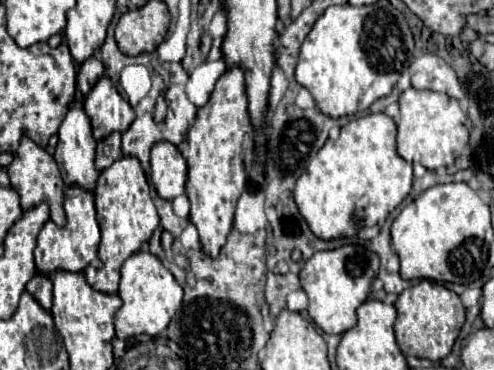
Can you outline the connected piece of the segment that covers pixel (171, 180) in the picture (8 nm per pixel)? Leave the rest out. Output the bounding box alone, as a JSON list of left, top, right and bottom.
[151,141,187,201]

